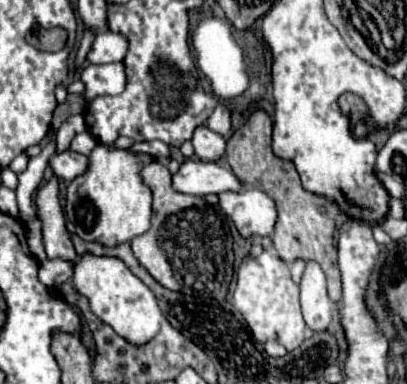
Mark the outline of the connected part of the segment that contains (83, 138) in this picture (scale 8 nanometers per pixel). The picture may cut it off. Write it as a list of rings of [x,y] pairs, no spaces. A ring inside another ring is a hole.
[[[85,131],[85,133],[79,133],[77,137],[73,137],[71,143],[73,143],[73,151],[87,155],[95,147],[97,141],[95,141],[95,137],[89,131]]]

